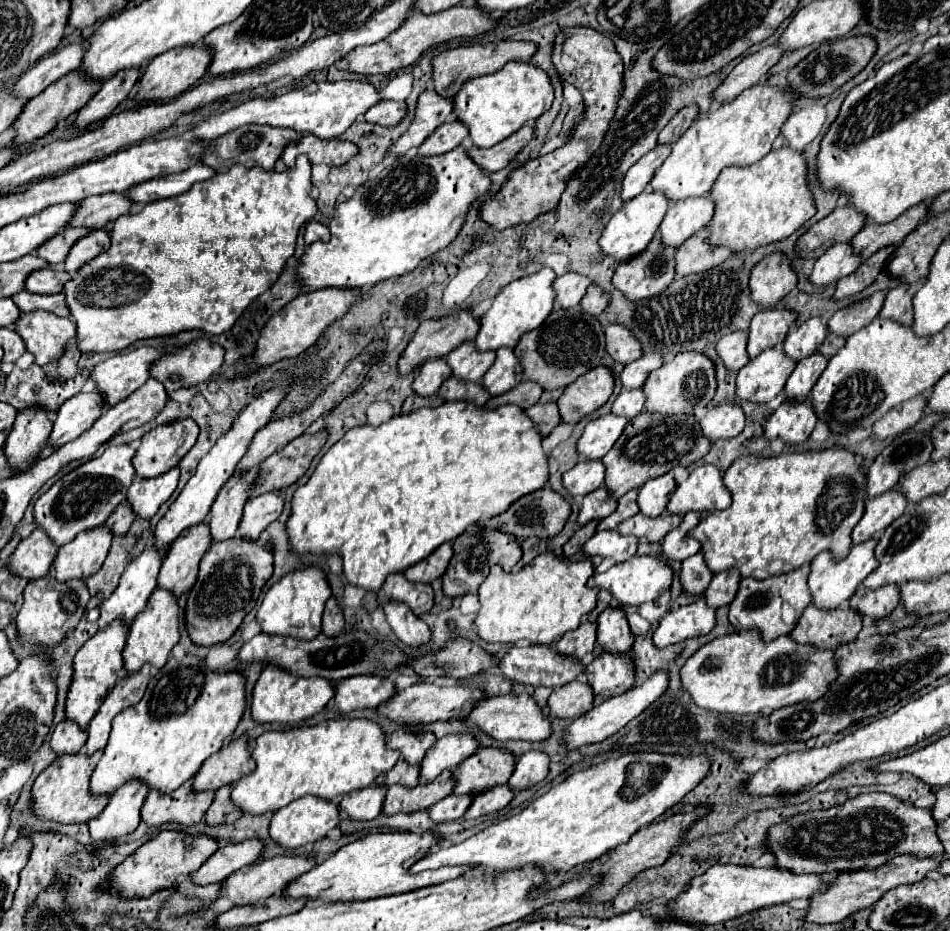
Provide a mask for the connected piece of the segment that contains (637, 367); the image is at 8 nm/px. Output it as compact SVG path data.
M645 353L641 359L625 365L625 369L621 373L621 385L623 385L623 389L627 389L627 391L641 389L643 383L647 381L649 373L653 369L659 369L661 365L663 365L663 359L657 353Z

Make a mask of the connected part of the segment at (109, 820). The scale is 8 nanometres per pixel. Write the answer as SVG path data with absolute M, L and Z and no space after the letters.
M129 783L129 787L121 787L117 795L111 795L105 811L89 821L89 833L93 841L117 841L131 831L137 829L141 817L141 805L147 797L145 787L141 783Z

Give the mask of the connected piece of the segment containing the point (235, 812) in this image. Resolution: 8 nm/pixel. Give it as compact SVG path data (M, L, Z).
M221 787L215 791L215 799L211 807L205 813L205 823L207 827L217 827L217 825L231 825L241 817L241 811L233 807L229 799L229 787Z

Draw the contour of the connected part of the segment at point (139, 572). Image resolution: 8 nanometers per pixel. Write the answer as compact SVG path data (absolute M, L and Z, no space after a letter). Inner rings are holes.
M143 551L137 559L129 563L119 579L117 589L107 601L101 603L101 619L105 623L121 621L131 625L139 613L145 611L149 595L155 591L157 571L163 555L157 551Z

